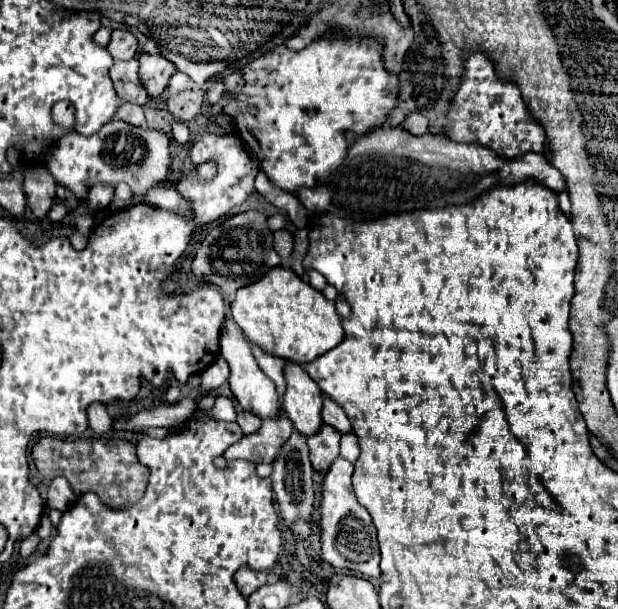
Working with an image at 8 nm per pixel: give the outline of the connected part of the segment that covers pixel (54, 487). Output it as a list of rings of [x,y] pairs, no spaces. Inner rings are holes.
[[[54,478],[52,484],[50,484],[50,488],[48,488],[46,506],[64,512],[70,506],[74,506],[74,502],[76,502],[76,494],[70,490],[66,478]]]

